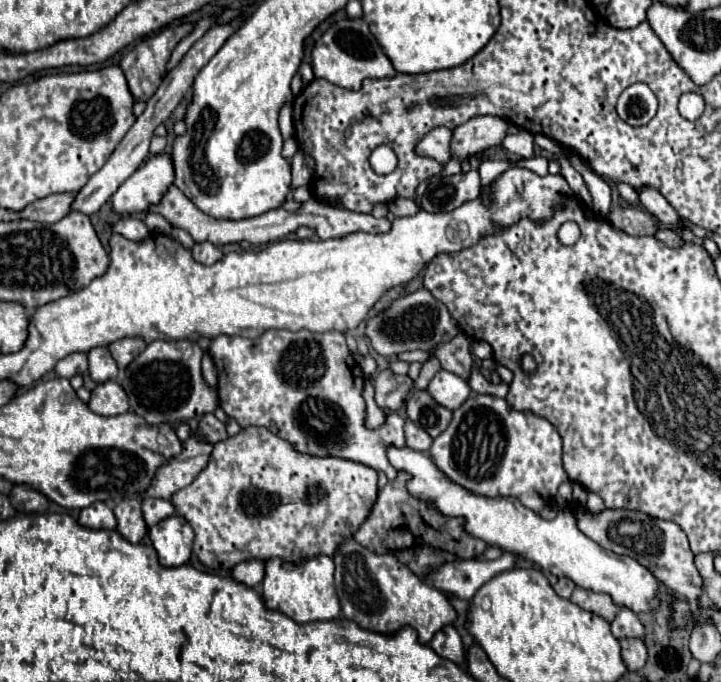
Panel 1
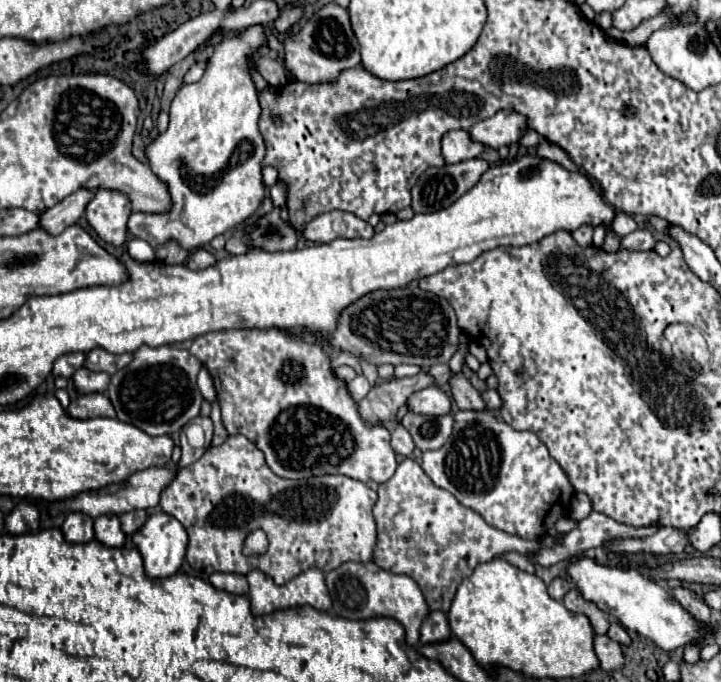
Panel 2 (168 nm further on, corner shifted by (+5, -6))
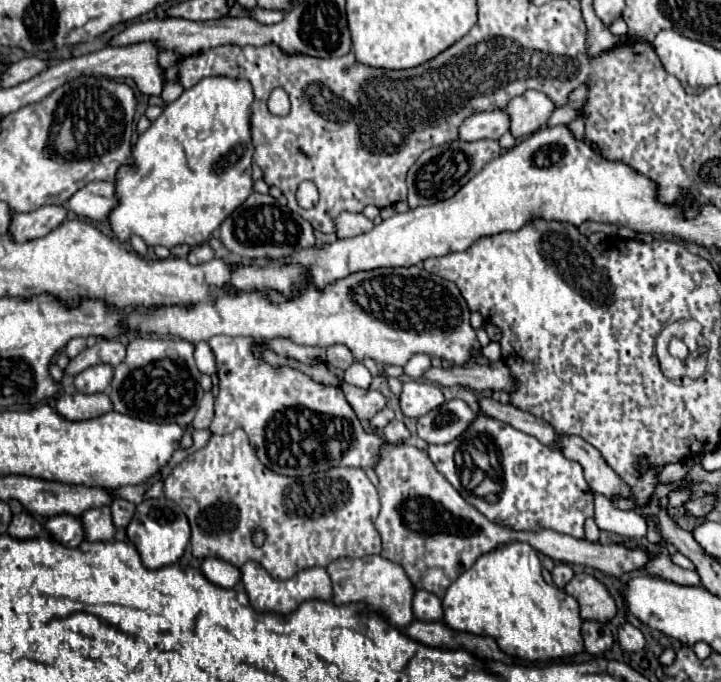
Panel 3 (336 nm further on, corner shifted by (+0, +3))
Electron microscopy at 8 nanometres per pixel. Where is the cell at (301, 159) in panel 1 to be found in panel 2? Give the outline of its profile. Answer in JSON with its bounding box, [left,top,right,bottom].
[271,181,287,207]

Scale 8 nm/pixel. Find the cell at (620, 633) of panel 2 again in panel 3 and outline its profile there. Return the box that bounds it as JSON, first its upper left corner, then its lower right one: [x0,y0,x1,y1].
[618,622,644,652]

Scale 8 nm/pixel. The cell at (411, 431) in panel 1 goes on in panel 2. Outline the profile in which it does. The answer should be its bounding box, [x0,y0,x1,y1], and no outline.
[391,425,415,457]

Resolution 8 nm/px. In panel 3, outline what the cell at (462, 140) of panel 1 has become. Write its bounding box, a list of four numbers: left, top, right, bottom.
[506,90,556,138]

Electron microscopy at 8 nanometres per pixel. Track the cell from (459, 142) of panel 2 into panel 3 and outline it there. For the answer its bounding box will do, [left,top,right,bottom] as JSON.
[460,108,508,140]

